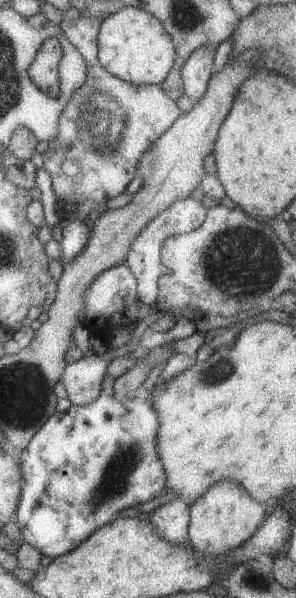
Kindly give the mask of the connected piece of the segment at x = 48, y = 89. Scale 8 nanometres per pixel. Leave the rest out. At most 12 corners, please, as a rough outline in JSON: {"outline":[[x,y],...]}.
{"outline":[[52,36],[28,68],[33,84],[49,98],[60,94],[60,44]]}

